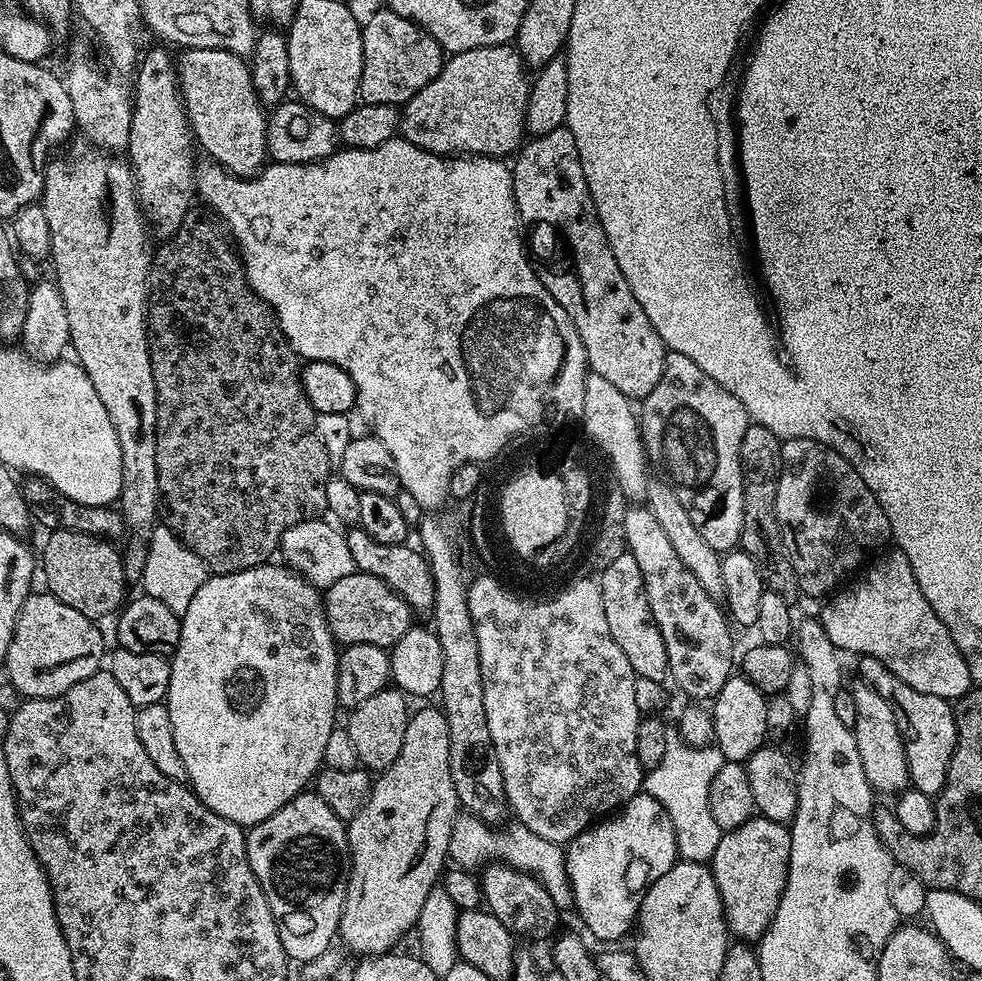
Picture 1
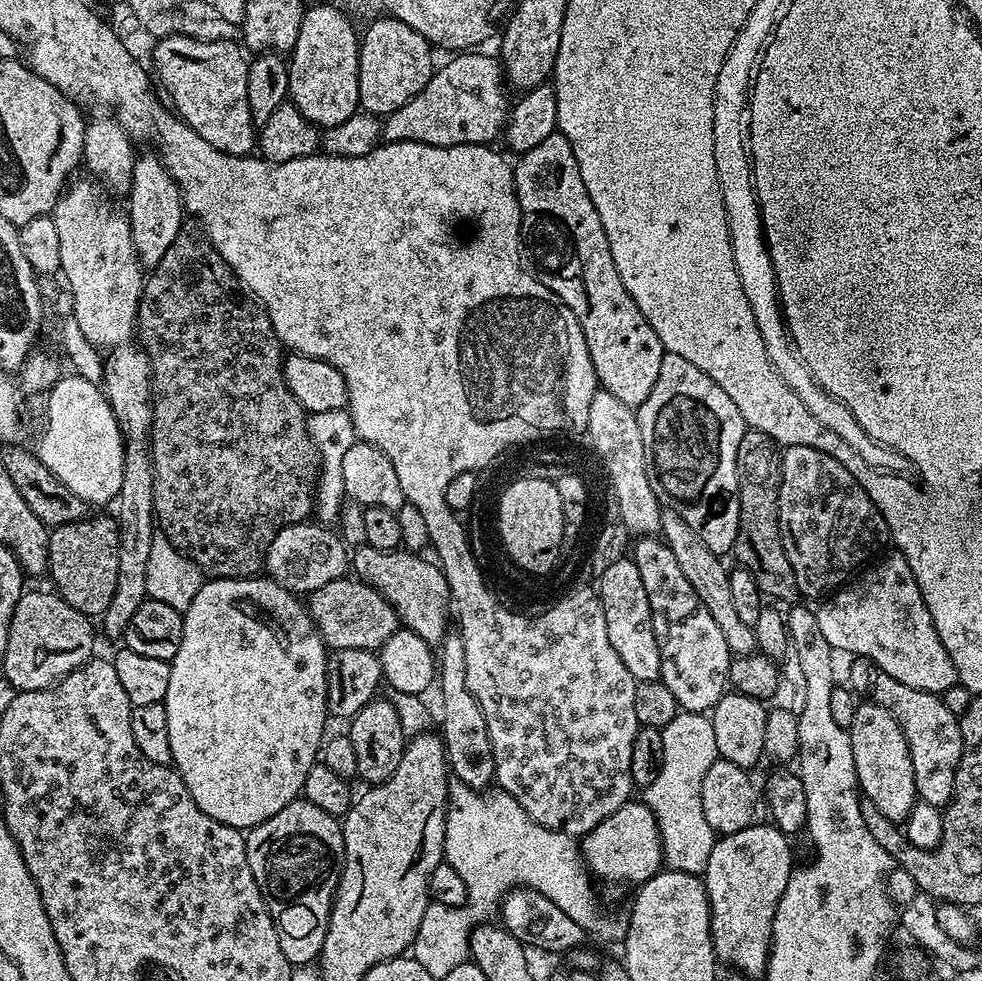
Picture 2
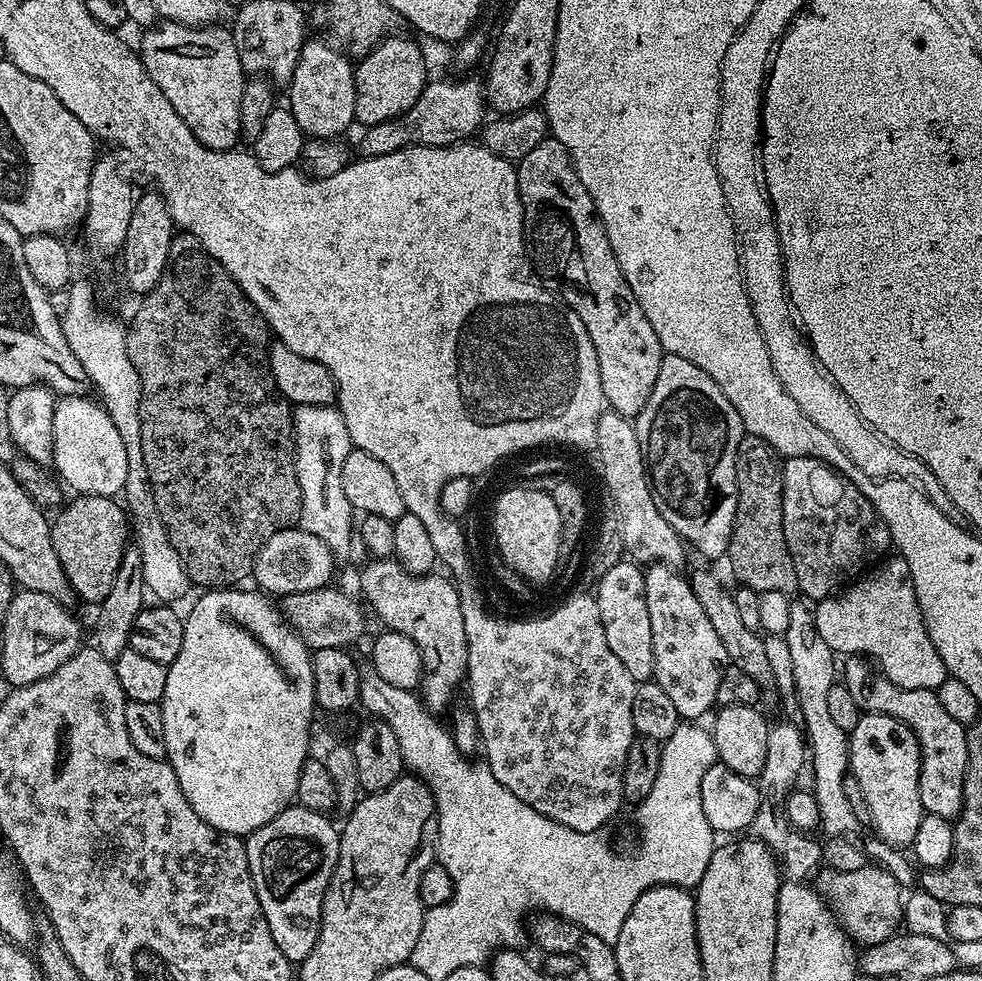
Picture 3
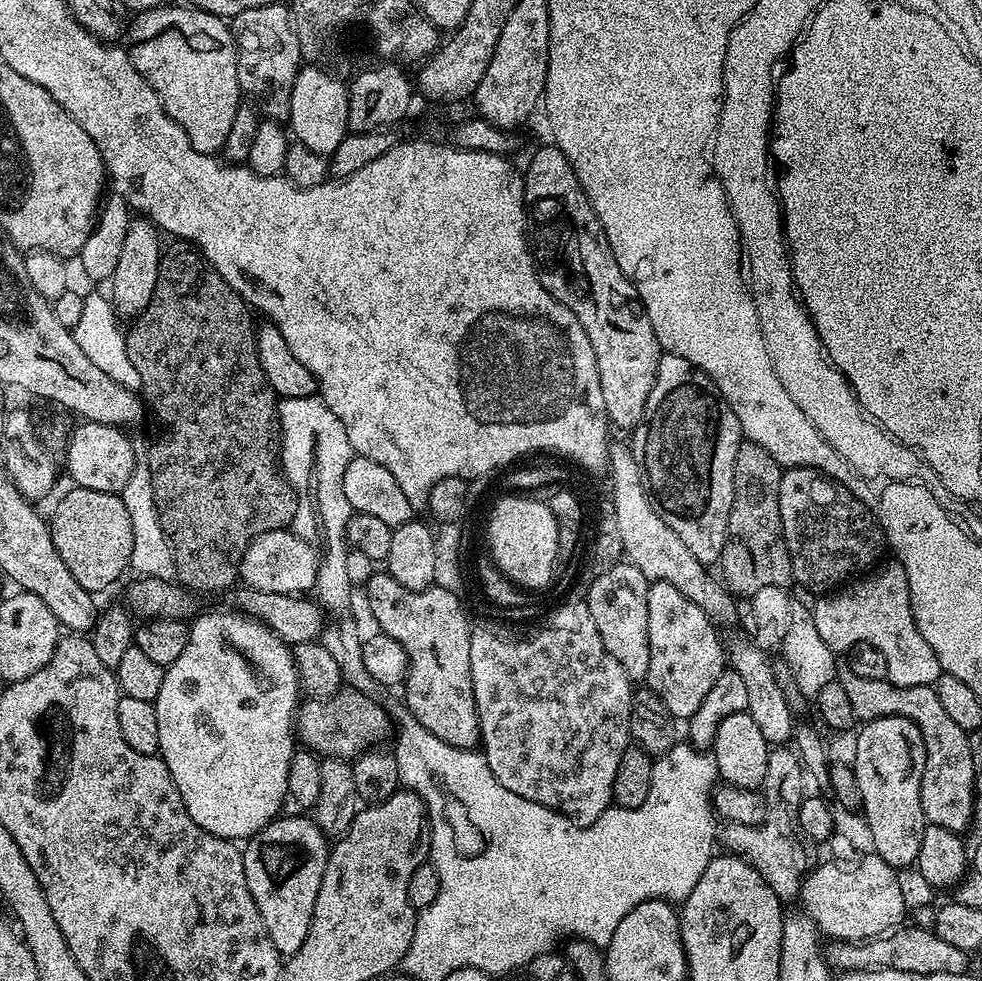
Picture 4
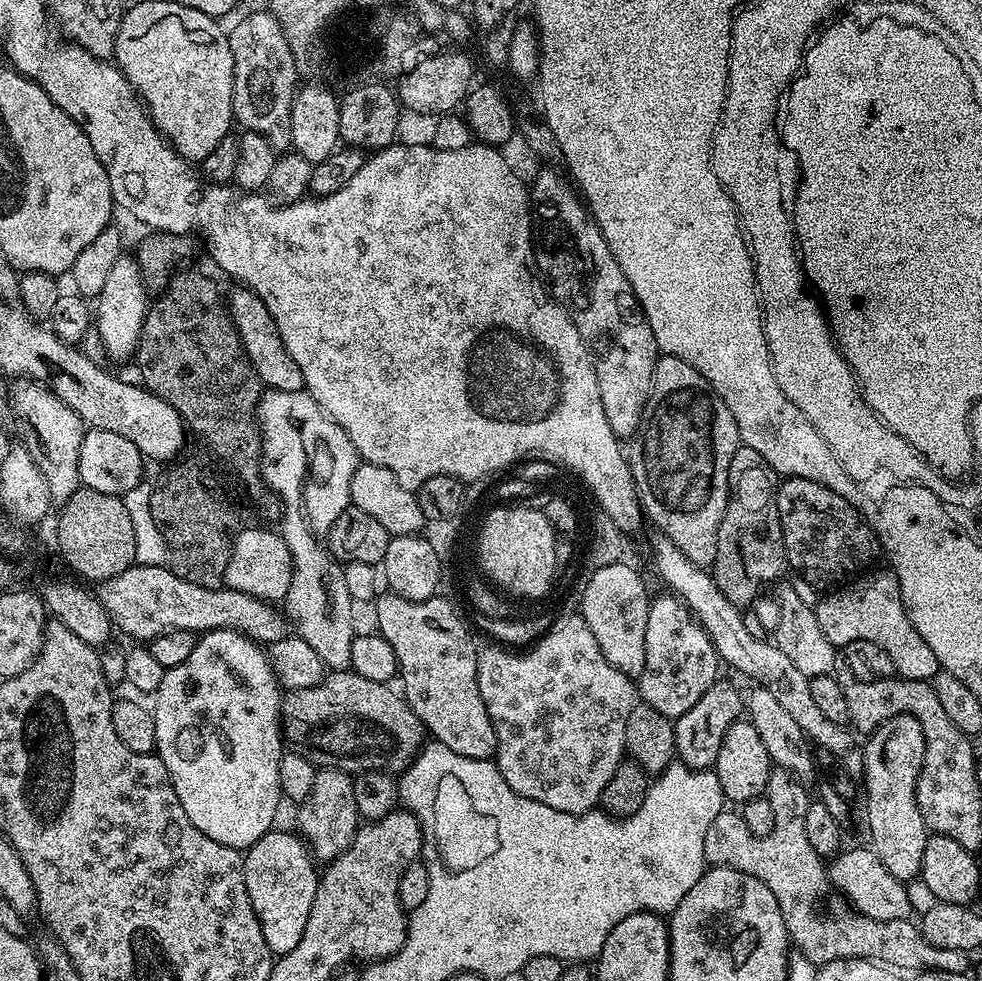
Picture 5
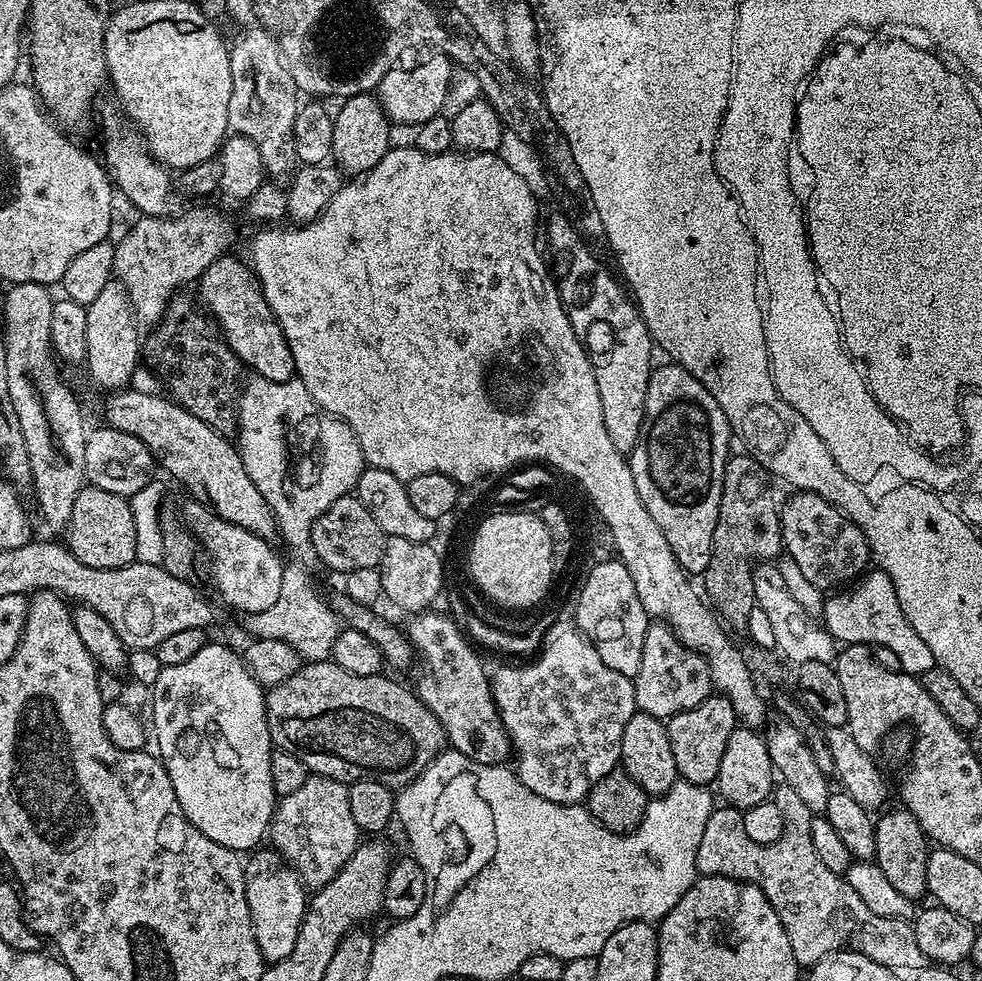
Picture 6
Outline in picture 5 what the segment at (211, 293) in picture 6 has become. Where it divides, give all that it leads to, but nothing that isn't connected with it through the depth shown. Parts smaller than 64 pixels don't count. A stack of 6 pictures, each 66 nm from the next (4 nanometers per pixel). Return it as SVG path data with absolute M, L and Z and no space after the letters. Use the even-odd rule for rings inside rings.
M240 286L237 289L232 296L232 304L230 300L232 321L236 333L240 335L240 340L244 344L245 354L250 358L254 370L260 375L261 385L268 390L305 391L302 370L298 370L294 358L290 358L290 350L286 350L282 334L278 334L278 326L270 310L266 310L262 298L258 298L251 288Z

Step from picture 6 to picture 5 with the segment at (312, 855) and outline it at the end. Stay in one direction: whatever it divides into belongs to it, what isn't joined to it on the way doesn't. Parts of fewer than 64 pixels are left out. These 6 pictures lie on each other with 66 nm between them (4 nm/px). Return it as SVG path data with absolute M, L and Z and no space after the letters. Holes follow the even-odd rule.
M321 768L314 778L314 790L310 790L310 794L299 805L300 813L296 816L295 827L317 861L335 860L346 851L356 836L360 815L354 806L352 782L353 777L349 773L337 768Z

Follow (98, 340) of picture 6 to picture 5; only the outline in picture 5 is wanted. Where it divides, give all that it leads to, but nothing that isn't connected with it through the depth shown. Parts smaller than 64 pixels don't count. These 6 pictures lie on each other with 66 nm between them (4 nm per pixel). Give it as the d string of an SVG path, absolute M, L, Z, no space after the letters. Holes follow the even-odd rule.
M121 254L118 262L114 262L110 269L99 296L94 300L94 332L100 338L100 347L105 357L108 355L110 359L119 362L128 362L135 357L144 316L150 307L147 291L149 289L135 255Z

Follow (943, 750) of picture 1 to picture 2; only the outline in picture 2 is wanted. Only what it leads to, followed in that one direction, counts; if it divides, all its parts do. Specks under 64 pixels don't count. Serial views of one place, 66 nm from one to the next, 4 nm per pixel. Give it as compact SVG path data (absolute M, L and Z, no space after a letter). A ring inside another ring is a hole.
M857 656L851 662L850 687L853 693L882 706L898 721L900 729L906 734L906 742L910 746L910 762L914 766L917 797L925 804L943 809L952 801L954 778L962 758L962 730L958 716L947 709L937 693L914 690L914 686L902 686L870 658Z

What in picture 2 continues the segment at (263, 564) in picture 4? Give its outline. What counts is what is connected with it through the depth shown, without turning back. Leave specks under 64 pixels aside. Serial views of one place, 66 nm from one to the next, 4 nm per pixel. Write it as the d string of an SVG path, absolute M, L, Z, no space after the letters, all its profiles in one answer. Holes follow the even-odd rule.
M319 522L286 526L270 542L264 568L271 579L297 594L307 594L326 586L326 582L341 579L350 568L350 552L344 541L331 527Z

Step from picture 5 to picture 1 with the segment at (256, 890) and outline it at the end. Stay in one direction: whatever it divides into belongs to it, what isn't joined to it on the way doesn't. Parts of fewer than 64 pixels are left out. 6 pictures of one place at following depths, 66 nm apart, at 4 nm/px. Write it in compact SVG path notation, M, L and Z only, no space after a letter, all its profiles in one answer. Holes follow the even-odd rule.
M305 790L299 792L286 806L282 806L282 810L270 814L270 818L251 825L247 829L246 839L250 870L254 870L266 894L266 902L276 919L278 934L289 961L306 962L310 958L318 958L322 950L333 947L340 930L342 906L346 902L352 858L348 855L345 821L340 820L338 814L334 814L334 810L330 810L330 806L326 806L326 802L322 802L315 791Z

